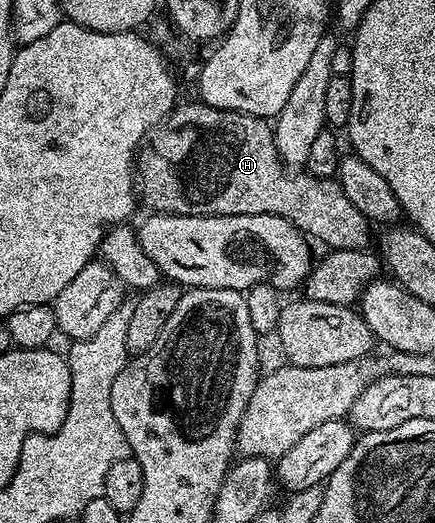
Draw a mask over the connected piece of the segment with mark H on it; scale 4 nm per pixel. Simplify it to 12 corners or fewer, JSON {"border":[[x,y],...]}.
{"border":[[194,100],[135,159],[159,214],[274,214],[335,250],[371,223],[273,126]]}

